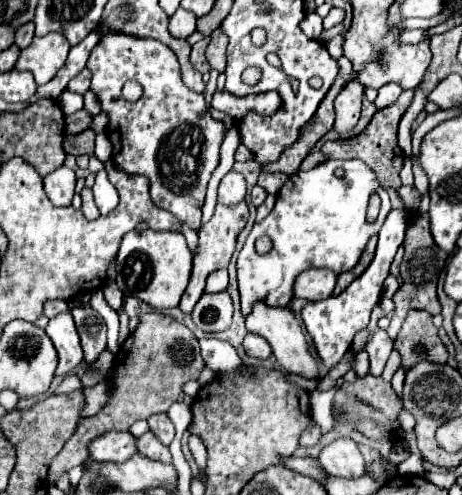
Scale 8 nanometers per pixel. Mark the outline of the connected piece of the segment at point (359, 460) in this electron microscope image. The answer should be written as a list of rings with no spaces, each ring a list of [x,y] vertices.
[[[339,438],[319,454],[321,466],[329,476],[337,478],[361,478],[365,474],[365,462],[357,444],[349,438]]]

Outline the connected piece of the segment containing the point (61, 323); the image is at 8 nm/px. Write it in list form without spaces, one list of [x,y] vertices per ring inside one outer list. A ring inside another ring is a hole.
[[[65,312],[65,314],[59,314],[59,316],[51,318],[47,328],[45,328],[45,332],[51,338],[57,354],[59,354],[57,374],[59,376],[69,374],[83,360],[83,352],[81,352],[81,344],[79,344],[79,334],[75,330],[73,316],[69,312]]]

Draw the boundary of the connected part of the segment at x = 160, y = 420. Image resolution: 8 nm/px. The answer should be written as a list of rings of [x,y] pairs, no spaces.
[[[155,414],[155,416],[151,416],[147,422],[149,422],[149,430],[151,430],[165,446],[169,446],[171,440],[173,440],[173,436],[175,436],[175,428],[173,428],[171,420],[167,418],[167,414]]]

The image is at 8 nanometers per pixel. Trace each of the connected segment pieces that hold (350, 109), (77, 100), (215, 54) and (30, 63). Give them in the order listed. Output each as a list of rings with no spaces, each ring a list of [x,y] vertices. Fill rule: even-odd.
[[[355,80],[349,82],[349,86],[335,98],[335,130],[337,132],[347,132],[351,130],[361,112],[361,100],[363,100],[363,86]]]
[[[63,90],[63,92],[59,94],[59,98],[57,98],[57,104],[59,104],[59,108],[63,110],[63,114],[69,116],[69,114],[73,114],[73,112],[77,112],[77,110],[83,108],[83,96],[73,94],[73,92],[69,92],[69,90]]]
[[[221,28],[211,34],[211,42],[207,46],[207,60],[211,68],[225,72],[225,50],[227,50],[227,36]]]
[[[47,34],[41,38],[35,36],[33,42],[21,50],[15,68],[33,72],[35,82],[45,84],[65,64],[69,48],[71,46],[63,34]]]

